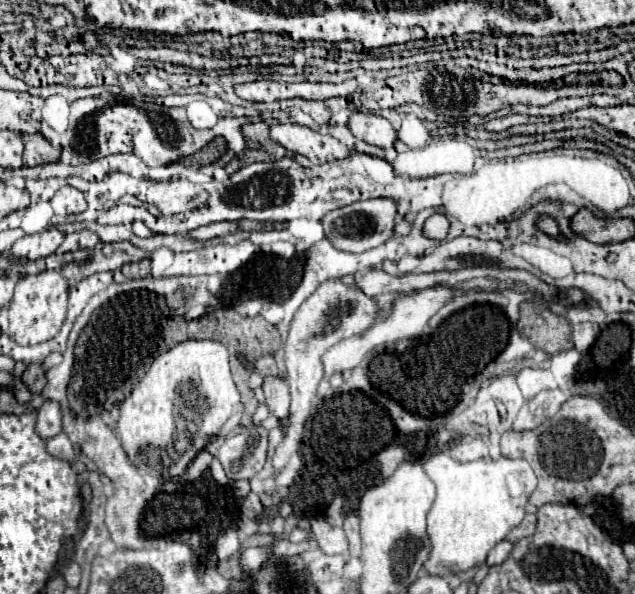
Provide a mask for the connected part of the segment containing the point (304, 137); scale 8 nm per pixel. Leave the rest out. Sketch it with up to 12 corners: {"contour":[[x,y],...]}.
{"contour":[[278,123],[270,137],[312,163],[352,155],[332,135]]}

